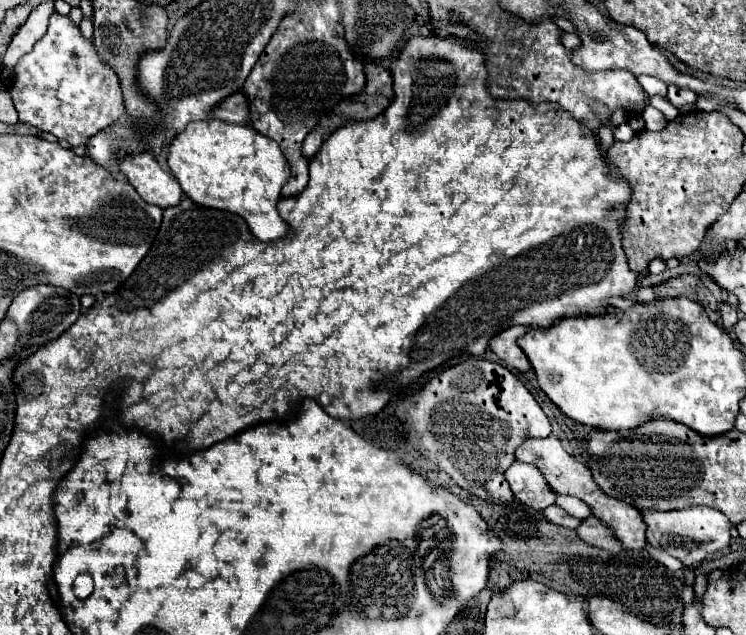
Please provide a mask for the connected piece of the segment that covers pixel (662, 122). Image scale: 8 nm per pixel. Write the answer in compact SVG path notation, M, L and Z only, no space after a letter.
M651 104L643 110L643 118L645 118L647 130L663 130L667 126L667 118L657 108L653 108Z

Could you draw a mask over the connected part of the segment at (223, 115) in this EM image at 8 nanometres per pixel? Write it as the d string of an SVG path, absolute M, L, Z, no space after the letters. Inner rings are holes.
M235 92L229 100L221 100L217 108L213 108L213 116L219 120L227 120L233 124L247 124L249 122L249 104L243 92Z

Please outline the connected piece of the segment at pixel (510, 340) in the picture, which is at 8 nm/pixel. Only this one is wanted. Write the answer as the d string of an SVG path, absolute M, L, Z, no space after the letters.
M513 326L513 328L507 328L505 332L499 332L489 342L489 348L499 356L499 360L503 360L507 366L511 366L519 372L527 372L531 368L527 356L517 346L517 338L523 336L527 330L529 330L527 326Z

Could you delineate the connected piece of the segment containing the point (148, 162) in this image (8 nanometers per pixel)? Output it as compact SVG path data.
M151 152L121 156L119 170L135 186L139 196L143 196L145 202L149 204L155 204L159 208L169 208L181 202L183 198L179 182L157 164Z

